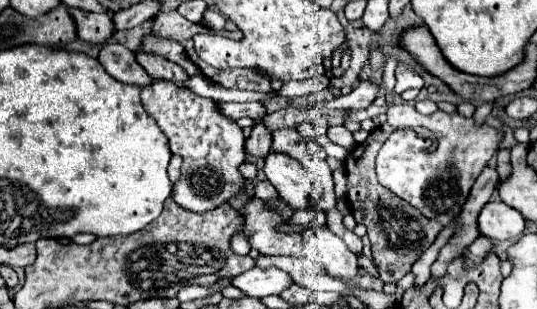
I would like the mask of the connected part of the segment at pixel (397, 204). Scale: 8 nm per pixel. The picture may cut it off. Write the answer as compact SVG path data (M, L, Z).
M388 123L376 127L364 143L352 147L352 151L348 153L344 161L344 169L348 177L346 201L356 221L366 225L368 229L368 237L372 243L372 255L380 269L380 279L384 283L396 283L404 275L408 275L412 269L412 263L434 243L434 239L442 231L440 223L426 219L422 213L418 213L414 207L398 199L396 195L392 195L386 187L378 183L376 171L374 171L374 159L376 159L378 149L384 145L384 141L388 139L392 131L394 127L390 127Z

